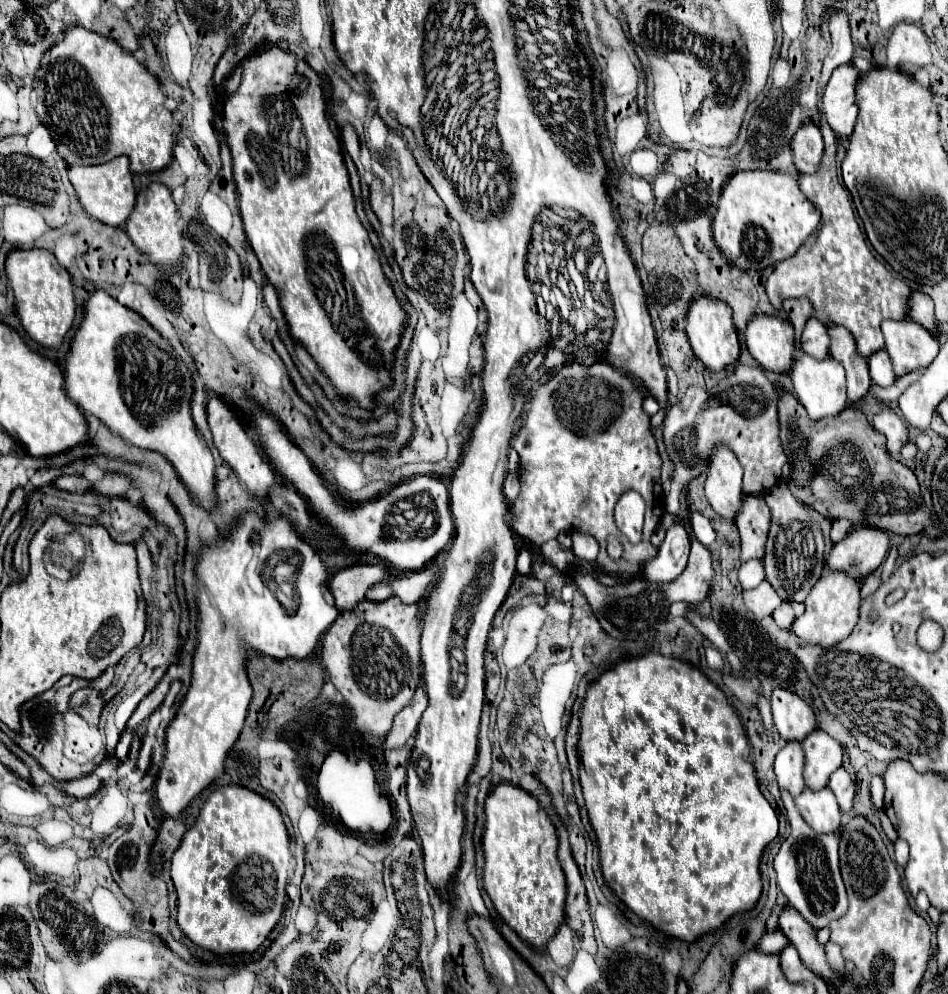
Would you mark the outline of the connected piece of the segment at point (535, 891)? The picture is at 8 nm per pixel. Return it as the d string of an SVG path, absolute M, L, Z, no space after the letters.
M498 783L488 793L484 813L484 889L498 915L518 937L544 951L550 937L564 921L566 881L556 857L556 829L546 811L540 811L538 799L512 783Z

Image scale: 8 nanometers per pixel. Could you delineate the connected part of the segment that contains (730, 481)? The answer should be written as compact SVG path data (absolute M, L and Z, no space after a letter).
M724 443L716 445L712 451L704 491L716 513L726 519L738 515L742 499L742 465Z

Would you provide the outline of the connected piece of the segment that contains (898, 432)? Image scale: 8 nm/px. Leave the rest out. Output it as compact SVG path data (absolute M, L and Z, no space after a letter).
M884 409L882 413L878 413L872 421L874 429L884 433L886 435L886 447L890 451L892 457L898 457L900 455L900 449L906 445L908 441L908 427L906 423L890 409Z

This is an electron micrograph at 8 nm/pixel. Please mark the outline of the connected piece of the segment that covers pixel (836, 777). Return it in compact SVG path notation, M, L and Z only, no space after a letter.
M844 767L836 769L832 775L830 775L830 783L828 787L834 791L836 799L838 799L838 805L844 813L848 813L852 809L852 797L854 797L854 785L850 781L850 775L846 773Z

